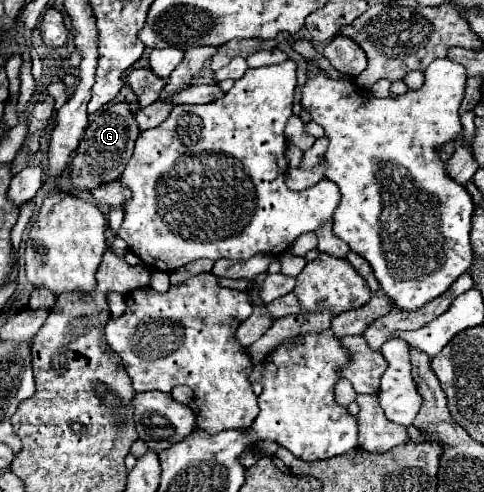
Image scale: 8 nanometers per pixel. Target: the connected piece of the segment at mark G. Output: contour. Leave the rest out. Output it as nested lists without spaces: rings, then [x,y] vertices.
[[[116,102],[100,112],[94,122],[82,134],[82,140],[76,148],[76,156],[72,160],[72,182],[78,190],[94,190],[104,180],[118,180],[122,170],[126,168],[134,142],[140,136],[140,128],[136,124],[134,112],[130,110],[128,102]]]

